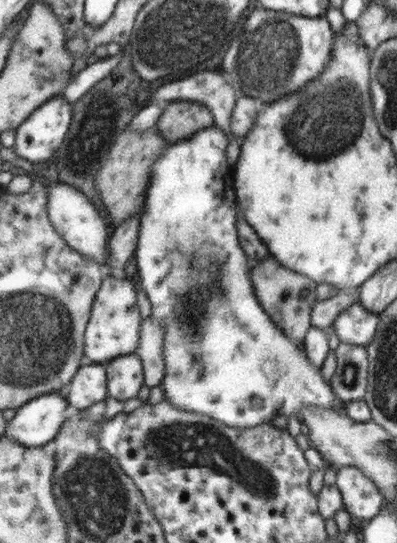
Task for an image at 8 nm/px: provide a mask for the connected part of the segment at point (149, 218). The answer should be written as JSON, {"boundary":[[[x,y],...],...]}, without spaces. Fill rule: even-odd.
{"boundary":[[[215,125],[200,129],[184,140],[169,143],[166,151],[163,151],[162,155],[159,155],[158,159],[155,160],[152,175],[150,176],[150,185],[147,187],[145,200],[142,203],[141,219],[138,221],[137,248],[134,251],[137,261],[137,275],[139,281],[141,281],[139,287],[143,289],[145,297],[151,304],[148,317],[153,318],[159,325],[163,325],[163,331],[167,329],[165,336],[163,336],[166,377],[161,383],[163,393],[165,393],[165,400],[169,402],[169,405],[175,405],[175,409],[201,413],[214,418],[215,421],[219,421],[223,425],[237,427],[237,429],[249,429],[254,428],[255,425],[266,424],[277,413],[284,416],[295,416],[303,405],[316,405],[323,411],[330,413],[335,411],[337,413],[343,412],[342,401],[337,396],[335,397],[337,401],[333,401],[333,395],[331,395],[329,387],[319,375],[319,368],[307,360],[304,350],[301,350],[295,341],[282,333],[255,297],[255,292],[253,292],[254,284],[250,279],[251,262],[242,249],[238,238],[238,214],[237,210],[233,209],[235,195],[233,195],[233,181],[231,181],[231,175],[229,175],[229,163],[227,163],[227,157],[225,157],[225,145],[227,145],[227,139],[223,135],[223,130]]]}

